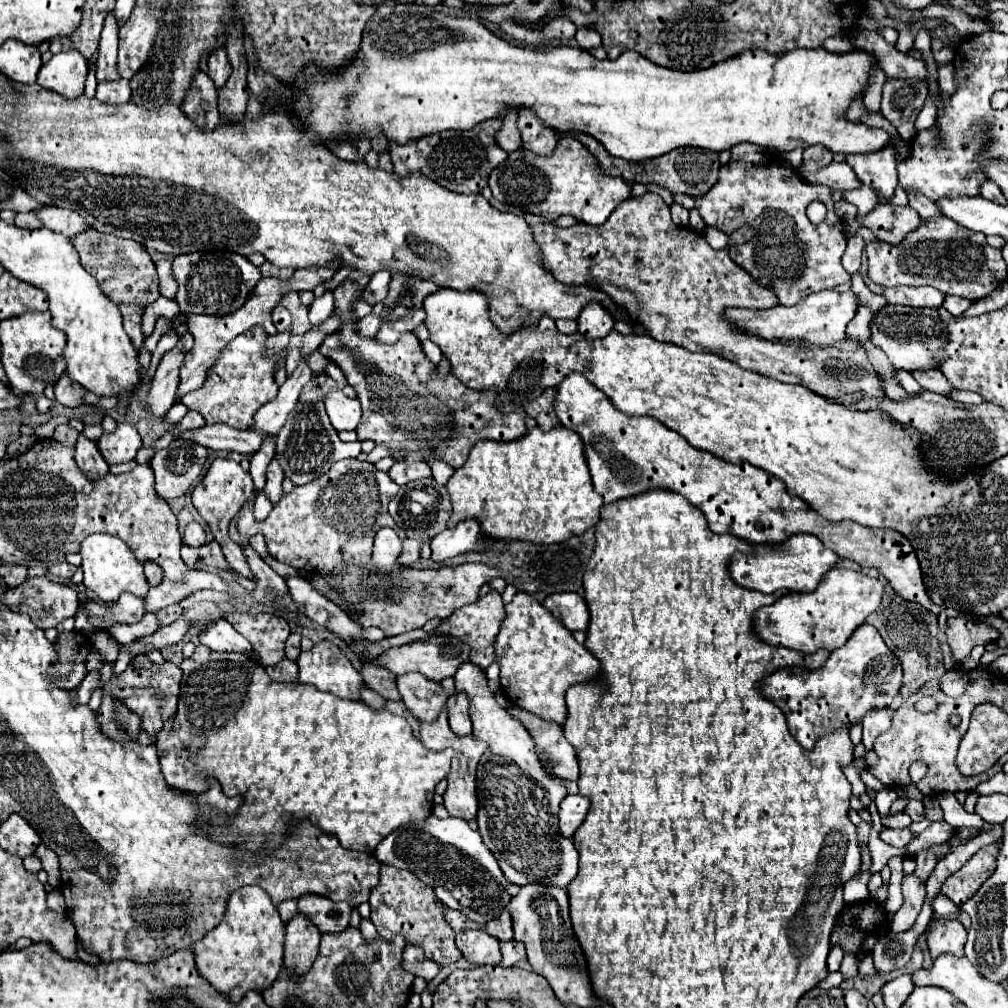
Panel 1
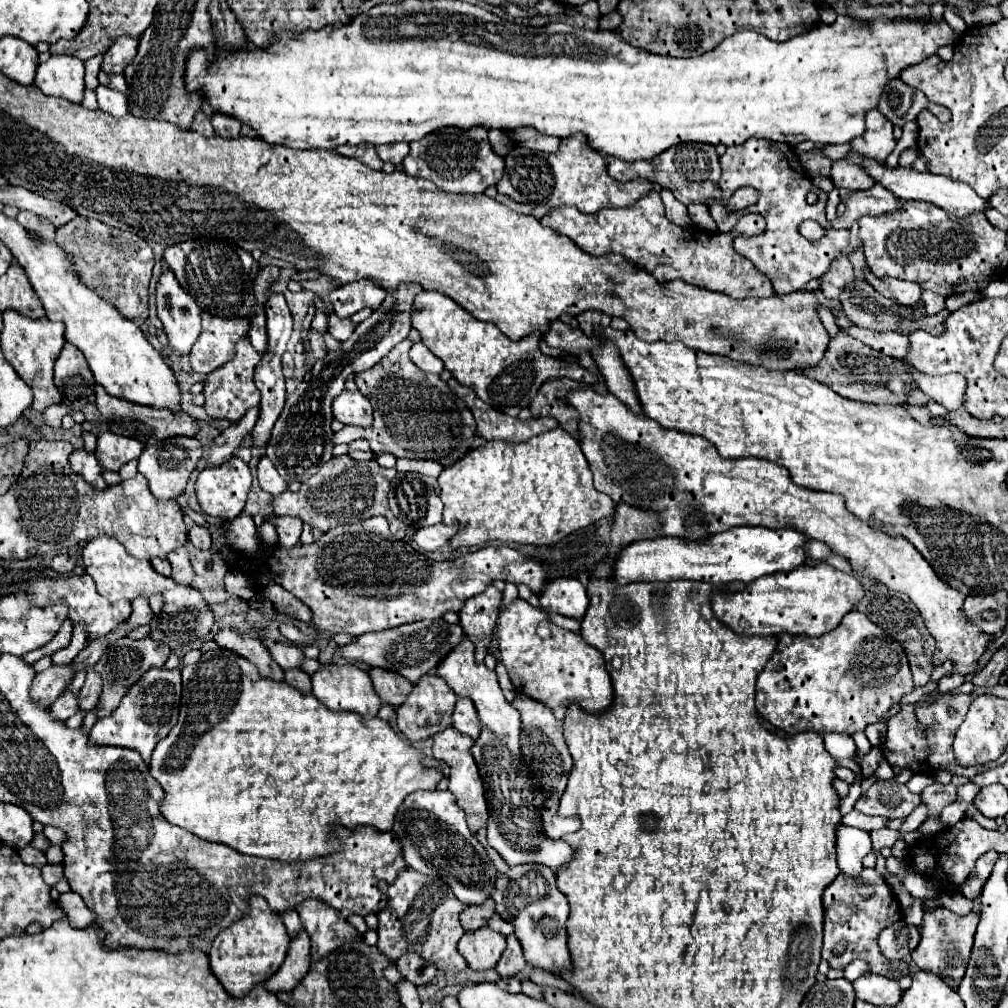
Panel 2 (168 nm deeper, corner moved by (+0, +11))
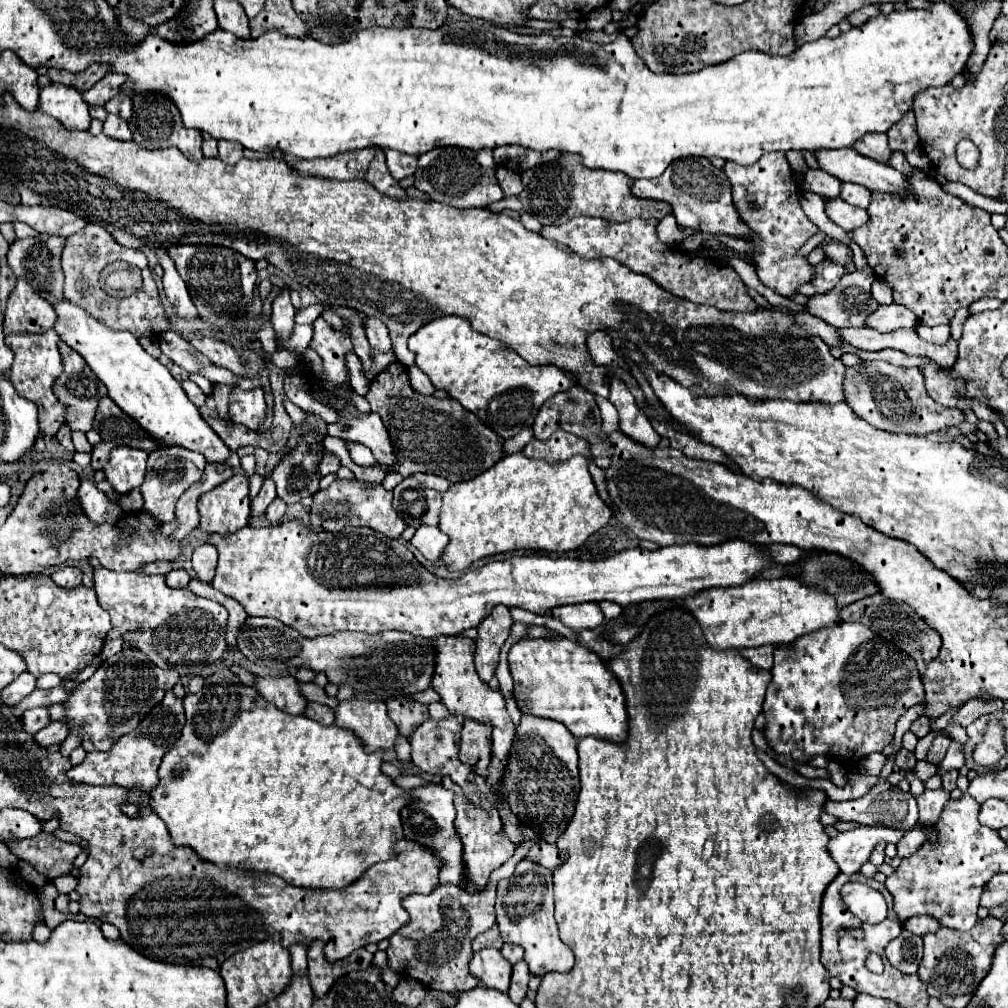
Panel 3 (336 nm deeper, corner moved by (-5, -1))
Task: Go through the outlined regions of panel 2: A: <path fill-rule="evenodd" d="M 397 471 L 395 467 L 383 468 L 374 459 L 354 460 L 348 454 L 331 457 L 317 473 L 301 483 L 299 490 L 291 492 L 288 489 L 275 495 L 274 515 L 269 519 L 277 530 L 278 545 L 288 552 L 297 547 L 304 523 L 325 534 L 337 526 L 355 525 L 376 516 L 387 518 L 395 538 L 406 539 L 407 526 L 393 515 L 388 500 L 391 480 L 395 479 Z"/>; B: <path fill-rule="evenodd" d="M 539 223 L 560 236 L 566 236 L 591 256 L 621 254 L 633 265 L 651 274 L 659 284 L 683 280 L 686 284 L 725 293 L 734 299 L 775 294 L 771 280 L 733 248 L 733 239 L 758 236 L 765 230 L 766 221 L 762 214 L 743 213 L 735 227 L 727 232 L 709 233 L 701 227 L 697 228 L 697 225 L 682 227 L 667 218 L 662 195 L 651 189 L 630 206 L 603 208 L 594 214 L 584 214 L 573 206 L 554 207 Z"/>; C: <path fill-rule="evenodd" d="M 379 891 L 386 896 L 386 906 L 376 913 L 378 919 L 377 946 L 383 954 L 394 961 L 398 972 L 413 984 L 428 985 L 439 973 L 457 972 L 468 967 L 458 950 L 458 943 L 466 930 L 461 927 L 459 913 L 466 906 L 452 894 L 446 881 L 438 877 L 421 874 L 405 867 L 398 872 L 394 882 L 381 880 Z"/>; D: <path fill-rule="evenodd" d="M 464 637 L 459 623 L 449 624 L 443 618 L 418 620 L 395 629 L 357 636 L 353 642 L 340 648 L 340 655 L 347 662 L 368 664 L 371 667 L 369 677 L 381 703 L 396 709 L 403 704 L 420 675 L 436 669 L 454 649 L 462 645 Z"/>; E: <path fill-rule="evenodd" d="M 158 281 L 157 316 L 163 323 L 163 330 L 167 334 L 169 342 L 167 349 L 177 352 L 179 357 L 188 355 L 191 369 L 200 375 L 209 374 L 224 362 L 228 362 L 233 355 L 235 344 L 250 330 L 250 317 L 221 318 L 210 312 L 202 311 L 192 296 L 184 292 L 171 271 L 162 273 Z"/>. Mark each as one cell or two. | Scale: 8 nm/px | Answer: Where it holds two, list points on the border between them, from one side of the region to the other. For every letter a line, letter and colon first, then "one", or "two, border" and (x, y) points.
A: two, border (274, 515), (296, 516), (304, 522)
B: one
C: two, border (394, 961), (403, 953), (414, 952), (430, 961), (439, 972)
D: two, border (371, 667), (377, 666), (392, 669), (412, 683)
E: two, border (202, 311), (200, 313), (200, 334), (188, 355)

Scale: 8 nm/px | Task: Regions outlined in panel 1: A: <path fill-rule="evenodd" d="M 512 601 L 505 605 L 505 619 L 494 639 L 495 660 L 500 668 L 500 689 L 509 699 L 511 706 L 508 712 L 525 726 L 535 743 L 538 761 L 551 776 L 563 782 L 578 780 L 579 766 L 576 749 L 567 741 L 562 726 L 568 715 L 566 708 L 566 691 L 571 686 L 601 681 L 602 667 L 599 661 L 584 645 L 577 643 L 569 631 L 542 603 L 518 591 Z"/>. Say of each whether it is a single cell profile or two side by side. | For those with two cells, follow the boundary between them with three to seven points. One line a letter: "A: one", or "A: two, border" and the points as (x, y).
A: two, border (511, 705), (520, 706), (561, 726)

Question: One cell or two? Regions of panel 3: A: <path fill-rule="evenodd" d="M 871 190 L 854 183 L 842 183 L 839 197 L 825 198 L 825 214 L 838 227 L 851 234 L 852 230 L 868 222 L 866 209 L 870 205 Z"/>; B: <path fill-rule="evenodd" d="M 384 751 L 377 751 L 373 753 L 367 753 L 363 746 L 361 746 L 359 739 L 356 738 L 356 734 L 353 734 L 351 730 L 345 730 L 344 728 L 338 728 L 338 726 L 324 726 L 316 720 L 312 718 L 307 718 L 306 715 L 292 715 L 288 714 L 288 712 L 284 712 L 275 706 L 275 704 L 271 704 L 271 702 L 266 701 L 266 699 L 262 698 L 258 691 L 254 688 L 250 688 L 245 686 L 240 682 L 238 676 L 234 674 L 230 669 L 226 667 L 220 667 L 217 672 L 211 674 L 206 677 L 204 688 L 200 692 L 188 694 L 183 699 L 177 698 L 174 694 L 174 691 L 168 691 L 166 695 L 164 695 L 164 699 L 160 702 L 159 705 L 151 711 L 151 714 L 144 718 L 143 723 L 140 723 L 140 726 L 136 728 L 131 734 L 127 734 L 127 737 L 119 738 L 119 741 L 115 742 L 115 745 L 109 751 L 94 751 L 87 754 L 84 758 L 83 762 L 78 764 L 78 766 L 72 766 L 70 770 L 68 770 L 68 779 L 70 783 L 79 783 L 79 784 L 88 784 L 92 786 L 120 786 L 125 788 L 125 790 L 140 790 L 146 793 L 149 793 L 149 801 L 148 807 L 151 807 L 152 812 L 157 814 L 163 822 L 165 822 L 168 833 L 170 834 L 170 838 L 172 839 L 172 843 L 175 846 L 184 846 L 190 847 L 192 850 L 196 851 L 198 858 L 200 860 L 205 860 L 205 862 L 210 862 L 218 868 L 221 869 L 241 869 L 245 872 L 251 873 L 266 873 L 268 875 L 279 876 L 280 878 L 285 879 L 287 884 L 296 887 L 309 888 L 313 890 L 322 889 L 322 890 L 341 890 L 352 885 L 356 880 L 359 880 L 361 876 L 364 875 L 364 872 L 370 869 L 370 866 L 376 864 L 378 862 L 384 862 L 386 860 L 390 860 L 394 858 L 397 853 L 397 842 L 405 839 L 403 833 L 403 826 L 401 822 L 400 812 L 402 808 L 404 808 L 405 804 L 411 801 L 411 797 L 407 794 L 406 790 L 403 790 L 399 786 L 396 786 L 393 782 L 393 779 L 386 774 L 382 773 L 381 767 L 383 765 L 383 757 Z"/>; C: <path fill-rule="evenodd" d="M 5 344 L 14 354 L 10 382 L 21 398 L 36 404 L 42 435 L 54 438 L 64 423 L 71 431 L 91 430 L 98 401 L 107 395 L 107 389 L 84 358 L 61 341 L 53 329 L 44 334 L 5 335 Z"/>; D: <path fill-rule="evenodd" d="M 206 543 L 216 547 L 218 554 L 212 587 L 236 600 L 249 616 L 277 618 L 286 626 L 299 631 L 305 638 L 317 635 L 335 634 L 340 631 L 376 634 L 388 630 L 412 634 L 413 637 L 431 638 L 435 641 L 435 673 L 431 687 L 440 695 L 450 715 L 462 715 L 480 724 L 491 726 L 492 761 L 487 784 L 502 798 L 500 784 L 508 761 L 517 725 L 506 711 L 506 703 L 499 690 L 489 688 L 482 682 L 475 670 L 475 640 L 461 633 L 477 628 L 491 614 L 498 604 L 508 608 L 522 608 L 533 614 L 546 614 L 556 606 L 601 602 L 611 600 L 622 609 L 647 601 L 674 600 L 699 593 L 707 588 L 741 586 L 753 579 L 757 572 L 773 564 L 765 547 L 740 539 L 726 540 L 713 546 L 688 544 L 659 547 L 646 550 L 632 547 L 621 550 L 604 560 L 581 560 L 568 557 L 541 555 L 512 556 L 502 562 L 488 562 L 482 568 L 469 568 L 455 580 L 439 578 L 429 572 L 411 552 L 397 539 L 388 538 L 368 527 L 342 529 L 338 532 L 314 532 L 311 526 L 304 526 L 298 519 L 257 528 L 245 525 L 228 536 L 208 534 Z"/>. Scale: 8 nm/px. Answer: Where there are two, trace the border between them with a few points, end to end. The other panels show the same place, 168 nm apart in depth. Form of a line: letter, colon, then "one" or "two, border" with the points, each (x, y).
A: two, border (839, 197), (857, 207), (865, 209)
B: two, border (183, 699), (185, 721), (179, 738), (161, 757), (157, 769), (158, 783), (148, 792)
C: two, border (60, 340), (57, 347), (62, 370), (52, 384), (52, 393), (64, 409), (65, 422)
D: two, border (460, 634), (441, 634), (433, 639)

